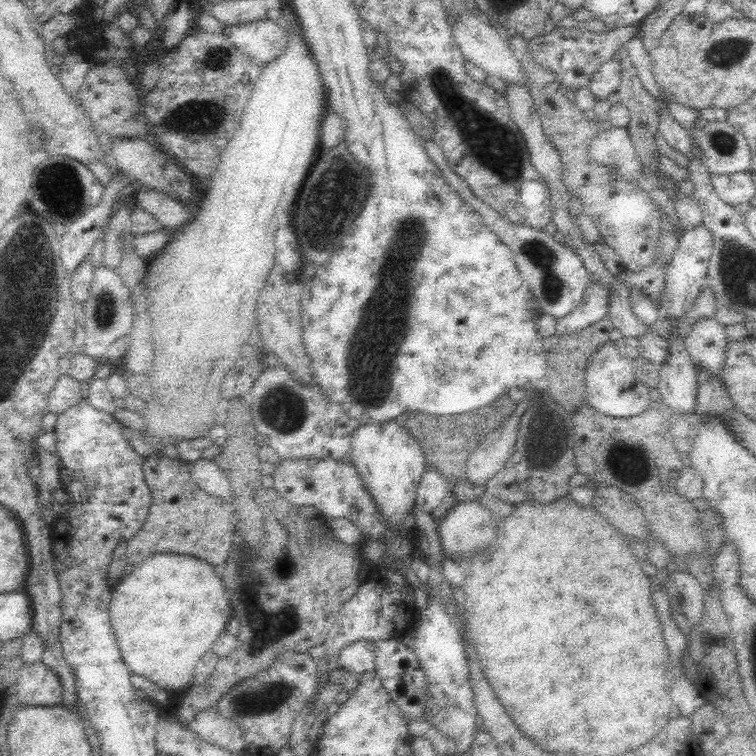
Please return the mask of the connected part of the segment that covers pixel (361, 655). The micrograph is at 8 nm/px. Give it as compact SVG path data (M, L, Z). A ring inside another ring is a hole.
M354 641L343 646L337 659L338 666L358 675L375 670L375 654L371 641Z

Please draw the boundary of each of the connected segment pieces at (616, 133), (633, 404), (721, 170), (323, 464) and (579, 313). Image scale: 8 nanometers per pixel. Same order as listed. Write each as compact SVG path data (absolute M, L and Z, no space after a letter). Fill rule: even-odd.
M613 126L607 130L598 130L587 146L587 157L590 161L593 160L600 165L616 165L616 169L618 169L617 175L622 176L624 180L628 180L630 184L636 184L638 188L644 190L644 192L648 192L648 196L654 201L654 211L669 214L670 219L674 221L674 225L680 229L680 234L682 234L682 230L685 230L685 227L680 223L679 218L677 218L677 212L675 211L671 196L667 194L663 186L659 183L657 174L651 172L651 170L645 170L645 168L641 166L641 162L636 156L633 142L629 137L627 127Z
M615 342L600 346L590 358L582 379L587 404L602 415L621 418L643 414L650 406L650 391L635 375L631 358L620 355Z
M727 120L702 123L694 140L696 147L706 157L702 163L709 173L730 175L750 171L748 141Z
M348 458L281 459L271 475L273 478L273 488L292 506L314 506L321 512L320 514L323 518L347 518L360 527L366 537L371 537L372 539L382 538L389 529L385 526L383 520L381 520L381 514L375 507L371 494L364 488L361 476L357 473L356 467Z
M592 280L581 304L576 306L570 315L556 320L556 336L562 338L568 334L574 334L605 318L608 312L610 312L608 291L600 283Z

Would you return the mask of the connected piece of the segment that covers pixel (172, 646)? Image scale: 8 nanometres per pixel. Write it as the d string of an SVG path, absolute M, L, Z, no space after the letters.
M157 553L151 556L148 556L144 561L139 562L134 566L134 570L116 585L116 590L114 594L111 594L111 600L108 610L109 610L109 619L111 622L111 627L113 628L113 633L115 634L116 644L121 650L122 658L124 659L127 669L132 674L140 674L144 678L151 680L156 683L160 688L165 690L180 690L186 688L188 684L192 684L192 674L194 674L194 664L212 648L212 642L226 631L226 623L230 620L232 616L231 602L229 601L229 594L226 590L226 587L222 584L222 578L214 574L214 568L198 558L192 558L192 556L184 556L184 554L175 554L175 553Z

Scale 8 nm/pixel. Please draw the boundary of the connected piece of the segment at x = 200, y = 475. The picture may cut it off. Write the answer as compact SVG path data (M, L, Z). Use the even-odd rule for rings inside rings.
M200 459L196 462L188 461L191 479L209 495L228 498L231 494L231 484L226 475L227 468L221 468L214 460Z

